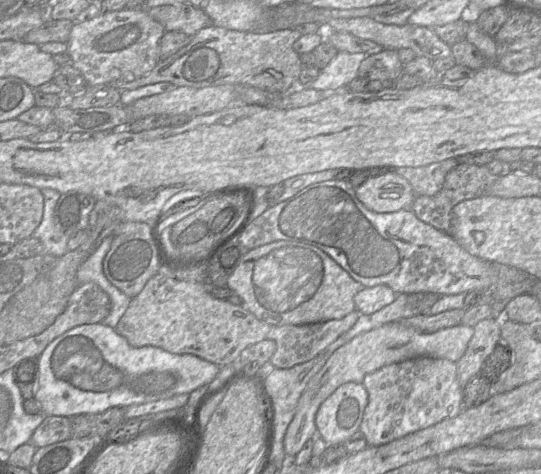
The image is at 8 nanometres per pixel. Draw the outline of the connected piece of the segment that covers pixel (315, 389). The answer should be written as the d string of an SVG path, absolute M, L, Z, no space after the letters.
M389 322L362 333L339 347L332 353L319 372L310 379L299 399L295 415L284 438L284 450L287 458L293 458L307 440L317 434L316 413L320 405L339 386L348 382L362 383L367 374L384 366L421 357L447 359L456 363L465 353L473 333L473 327L463 324L433 333L425 333L404 326L399 322Z

